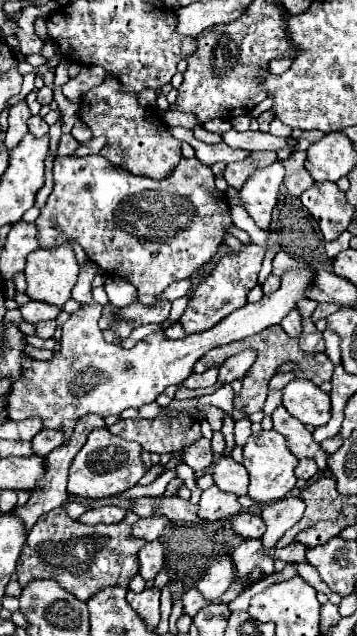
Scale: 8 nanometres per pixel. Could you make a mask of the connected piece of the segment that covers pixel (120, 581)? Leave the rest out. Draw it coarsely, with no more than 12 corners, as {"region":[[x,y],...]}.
{"region":[[64,508],[28,532],[20,586],[52,578],[78,600],[128,588],[144,540]]}

